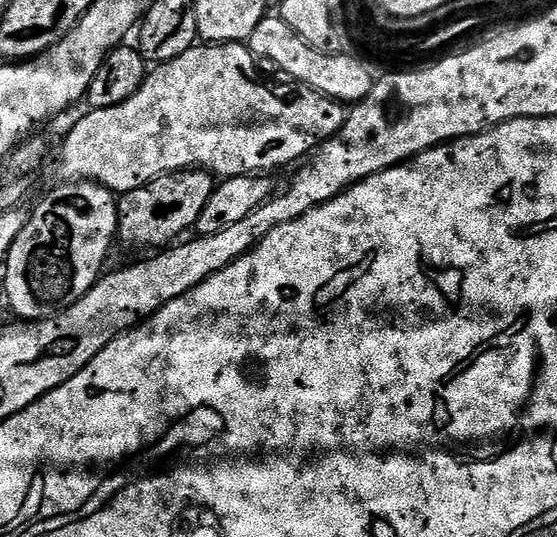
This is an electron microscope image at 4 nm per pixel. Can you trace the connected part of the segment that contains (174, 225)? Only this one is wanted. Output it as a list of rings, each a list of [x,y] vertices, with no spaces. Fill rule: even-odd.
[[[185,168],[139,184],[134,190],[119,197],[119,239],[124,239],[128,244],[137,244],[140,248],[152,248],[148,250],[160,250],[171,245],[177,238],[185,235],[183,232],[187,228],[196,228],[201,223],[203,208],[217,185],[213,173],[207,168]]]

